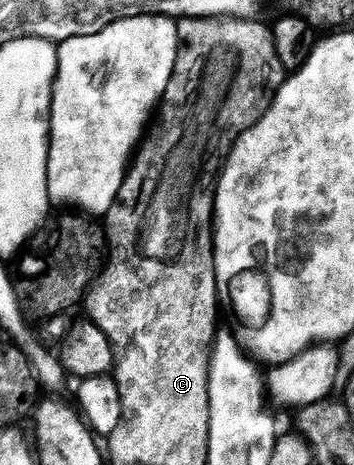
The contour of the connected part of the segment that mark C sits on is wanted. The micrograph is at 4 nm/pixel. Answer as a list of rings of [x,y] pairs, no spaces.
[[[190,16],[177,23],[180,49],[174,62],[174,74],[166,86],[163,100],[158,105],[158,119],[147,129],[142,143],[131,161],[128,175],[122,182],[122,190],[118,190],[118,198],[114,202],[114,206],[110,206],[107,216],[102,220],[104,232],[108,235],[108,261],[104,264],[104,273],[100,277],[95,277],[94,283],[87,293],[88,314],[86,316],[89,321],[96,324],[98,330],[102,330],[102,334],[111,344],[115,360],[114,379],[118,386],[120,405],[124,411],[122,427],[127,432],[138,432],[138,436],[142,432],[148,432],[148,440],[152,438],[154,448],[160,446],[158,444],[160,440],[164,440],[162,446],[172,448],[174,444],[168,440],[174,440],[174,438],[168,438],[168,436],[204,436],[204,428],[210,428],[208,387],[210,386],[213,345],[218,337],[216,319],[219,318],[220,311],[222,311],[220,291],[216,288],[216,267],[212,262],[216,181],[220,179],[224,162],[232,153],[236,139],[242,134],[246,134],[246,130],[253,128],[268,113],[286,79],[284,67],[278,58],[278,50],[274,46],[271,27],[255,28],[256,26],[251,20],[235,20],[232,16]]]

